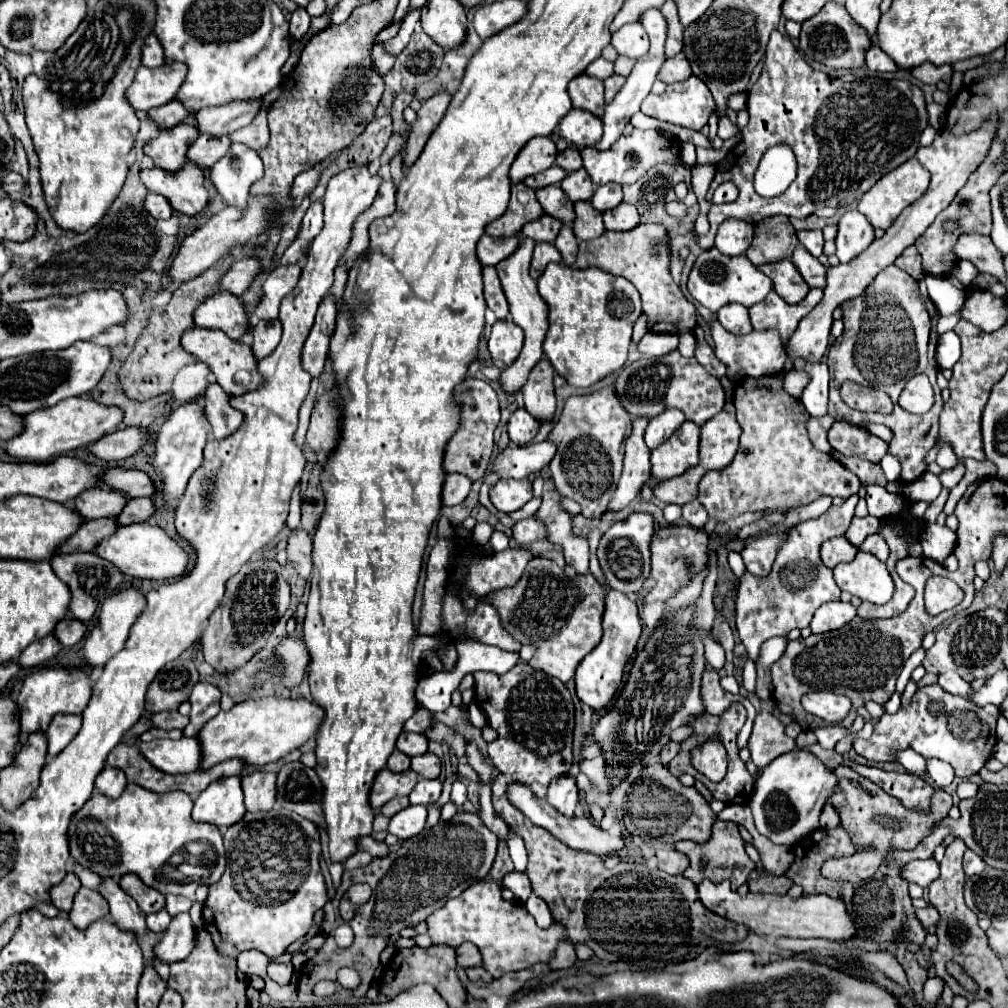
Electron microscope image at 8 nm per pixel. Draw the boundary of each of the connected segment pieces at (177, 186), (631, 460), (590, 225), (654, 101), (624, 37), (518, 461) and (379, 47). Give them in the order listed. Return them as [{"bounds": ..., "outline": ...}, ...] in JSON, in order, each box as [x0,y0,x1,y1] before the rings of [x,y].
[{"bounds":[141,162,209,216],"outline":[[[185,162],[177,172],[165,172],[161,168],[145,168],[141,170],[141,182],[149,192],[161,194],[171,202],[171,208],[193,216],[203,210],[209,200],[205,188],[205,176],[201,168],[191,162]]]},{"bounds":[607,418,651,512],"outline":[[[637,418],[633,422],[633,432],[627,438],[625,444],[625,462],[623,462],[623,474],[617,484],[617,490],[607,506],[607,512],[619,512],[627,508],[641,492],[641,486],[649,480],[651,464],[649,464],[649,454],[651,450],[643,442],[647,418]]]},{"bounds":[573,202,605,240],"outline":[[[575,202],[575,214],[577,218],[573,222],[573,232],[577,240],[593,240],[605,232],[603,216],[591,206],[591,202]]]},{"bounds":[641,76,715,130],"outline":[[[697,76],[669,84],[663,94],[649,94],[641,104],[643,114],[693,130],[701,130],[715,108],[709,88]]]},{"bounds":[611,22,649,58],"outline":[[[631,22],[631,24],[625,24],[623,28],[619,28],[613,34],[611,44],[617,50],[617,54],[629,56],[629,58],[641,58],[649,50],[647,32],[643,30],[643,26],[639,22]]]},{"bounds":[493,442,557,478],"outline":[[[551,442],[527,444],[527,446],[507,446],[493,462],[493,470],[501,478],[529,478],[535,472],[541,472],[549,466],[557,452],[557,446]]]},{"bounds":[371,44,395,76],"outline":[[[375,44],[373,50],[371,50],[371,68],[379,74],[379,76],[385,76],[391,66],[393,66],[395,58],[389,56],[385,50],[383,50],[383,44]]]}]

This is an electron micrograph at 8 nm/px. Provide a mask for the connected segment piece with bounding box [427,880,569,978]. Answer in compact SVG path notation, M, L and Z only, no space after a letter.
M479 880L469 886L463 894L449 900L441 910L435 910L435 914L427 918L427 924L427 934L431 936L433 944L457 948L461 942L473 942L483 956L485 970L489 970L493 978L531 968L535 962L547 964L555 954L557 944L561 940L569 942L567 930L563 930L563 926L551 924L547 930L541 930L535 918L527 912L525 904L517 900L504 900L501 886L491 880Z

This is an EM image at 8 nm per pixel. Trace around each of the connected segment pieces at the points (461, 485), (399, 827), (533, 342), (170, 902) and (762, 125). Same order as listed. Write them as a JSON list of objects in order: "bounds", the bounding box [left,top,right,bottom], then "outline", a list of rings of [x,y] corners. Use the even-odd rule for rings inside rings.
[{"bounds":[441,474,471,506],"outline":[[[449,474],[443,482],[443,490],[441,490],[441,504],[443,506],[455,506],[461,504],[471,488],[471,480],[467,476],[461,474]]]},{"bounds":[387,806,427,840],"outline":[[[409,806],[391,818],[387,832],[395,834],[401,840],[407,840],[423,830],[425,820],[427,820],[427,806]]]},{"bounds":[497,234,549,394],"outline":[[[517,234],[517,238],[521,240],[521,246],[519,250],[499,262],[497,266],[497,272],[499,272],[499,278],[501,278],[501,284],[503,284],[503,290],[505,290],[505,296],[507,296],[507,302],[509,302],[509,312],[511,312],[511,318],[515,324],[519,324],[525,332],[525,344],[523,344],[523,350],[517,358],[515,364],[507,366],[501,376],[499,376],[499,384],[501,384],[501,390],[507,392],[507,394],[515,394],[523,388],[523,384],[527,382],[527,376],[529,372],[533,370],[533,366],[541,360],[543,356],[543,340],[545,340],[545,334],[547,334],[547,328],[549,328],[549,322],[547,322],[547,304],[543,302],[543,298],[539,296],[537,292],[537,282],[529,276],[529,262],[531,262],[531,256],[533,256],[533,246],[535,242],[533,240],[527,240],[523,234]]]},{"bounds":[167,896,191,916],"outline":[[[167,896],[167,912],[171,914],[171,916],[177,916],[177,914],[181,914],[181,912],[189,912],[189,908],[191,908],[191,900],[189,898],[183,898],[183,896]]]},{"bounds":[697,30,927,250],"outline":[[[777,30],[767,44],[763,72],[749,90],[747,110],[749,122],[741,130],[741,152],[717,164],[707,192],[707,200],[711,200],[717,184],[731,180],[739,188],[739,198],[709,210],[711,228],[705,236],[697,236],[701,250],[713,246],[715,232],[727,218],[753,224],[775,214],[807,218],[823,206],[837,208],[857,202],[879,178],[915,156],[919,136],[927,126],[923,92],[911,82],[855,74],[831,78],[813,70],[791,40]],[[775,144],[789,144],[795,152],[797,178],[781,196],[761,198],[751,186],[751,166],[757,166],[765,150]]]}]

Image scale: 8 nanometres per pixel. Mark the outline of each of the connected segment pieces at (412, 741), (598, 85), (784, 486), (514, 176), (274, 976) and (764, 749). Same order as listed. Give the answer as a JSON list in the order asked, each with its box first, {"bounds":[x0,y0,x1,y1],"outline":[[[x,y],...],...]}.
[{"bounds":[397,732,427,756],"outline":[[[403,732],[397,740],[397,748],[407,756],[419,756],[427,752],[427,736],[425,734],[409,734]]]},{"bounds":[569,74,605,116],"outline":[[[579,74],[569,82],[569,96],[573,108],[583,108],[595,116],[603,116],[605,100],[603,100],[603,82],[591,78],[587,74]]]},{"bounds":[697,372,861,522],"outline":[[[781,372],[773,374],[773,376],[767,374],[763,378],[745,376],[735,386],[733,404],[737,408],[737,422],[743,430],[735,460],[723,470],[711,470],[699,482],[697,500],[705,506],[705,510],[711,518],[715,518],[717,522],[727,522],[745,512],[767,512],[767,510],[775,510],[775,508],[805,506],[805,504],[811,504],[813,500],[817,500],[819,496],[849,498],[849,496],[857,494],[857,490],[861,488],[859,478],[855,478],[855,474],[851,474],[831,454],[819,452],[811,444],[811,440],[807,436],[807,422],[811,416],[807,414],[807,410],[803,410],[803,402],[799,398],[793,398],[785,392]]]},{"bounds":[511,138,557,186],"outline":[[[533,138],[531,142],[527,142],[527,146],[517,154],[511,166],[511,186],[515,186],[515,182],[523,182],[523,178],[551,168],[555,164],[555,156],[557,150],[551,138]]]},{"bounds":[267,964,293,984],"outline":[[[269,964],[267,966],[267,976],[273,980],[273,982],[277,982],[277,984],[289,984],[289,980],[291,980],[291,976],[293,976],[293,966],[291,964]]]},{"bounds":[749,698,795,768],"outline":[[[769,698],[761,700],[761,710],[757,712],[749,738],[751,760],[757,768],[765,768],[775,756],[795,748],[795,740],[785,734],[785,724],[775,716],[773,706],[775,704]]]}]

